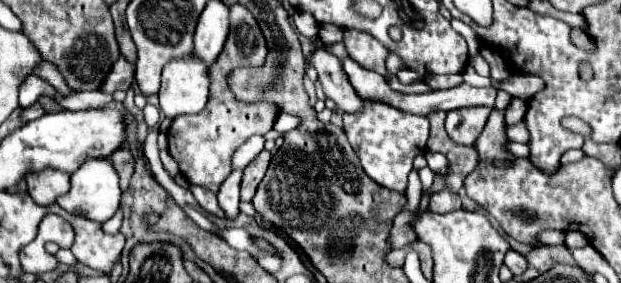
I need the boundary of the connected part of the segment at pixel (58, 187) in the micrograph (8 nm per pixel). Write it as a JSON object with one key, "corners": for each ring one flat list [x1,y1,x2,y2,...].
{"corners":[[44,168,44,170,32,172,32,174,28,172,24,178,28,184,28,194,40,206,52,204,58,196,66,194,66,190,70,188,70,176,66,172,54,170,54,168]]}

